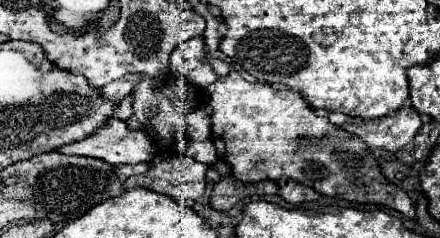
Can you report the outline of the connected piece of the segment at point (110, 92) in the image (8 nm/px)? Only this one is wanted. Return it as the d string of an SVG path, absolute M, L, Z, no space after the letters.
M128 74L126 78L120 78L120 80L116 80L116 82L106 84L106 86L100 90L100 94L102 94L104 98L108 98L110 102L122 102L122 100L132 92L134 82L138 82L138 74Z

